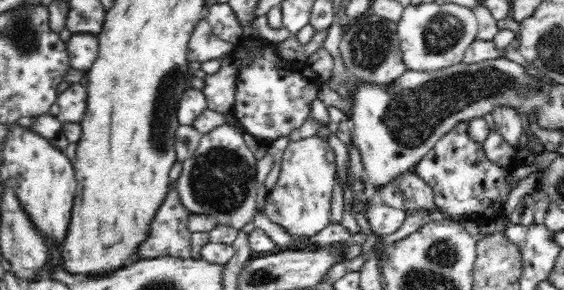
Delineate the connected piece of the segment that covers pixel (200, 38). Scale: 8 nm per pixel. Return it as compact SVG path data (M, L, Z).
M205 17L195 22L193 28L187 50L186 60L189 64L216 60L233 52L234 46L213 34L211 25Z

